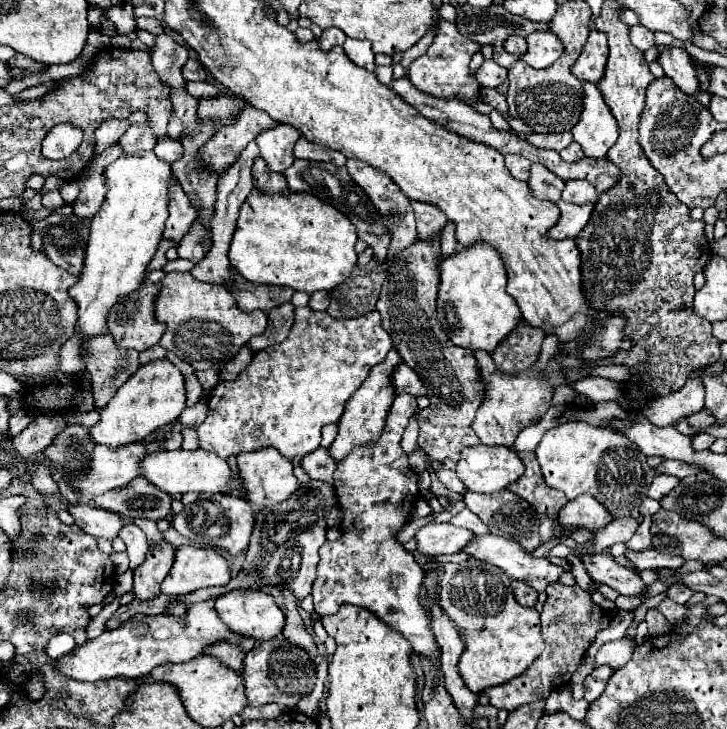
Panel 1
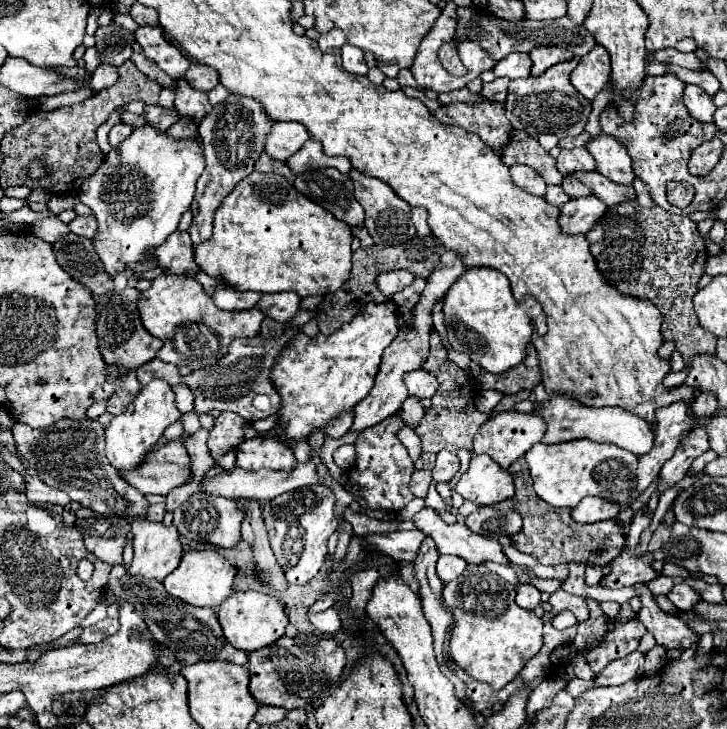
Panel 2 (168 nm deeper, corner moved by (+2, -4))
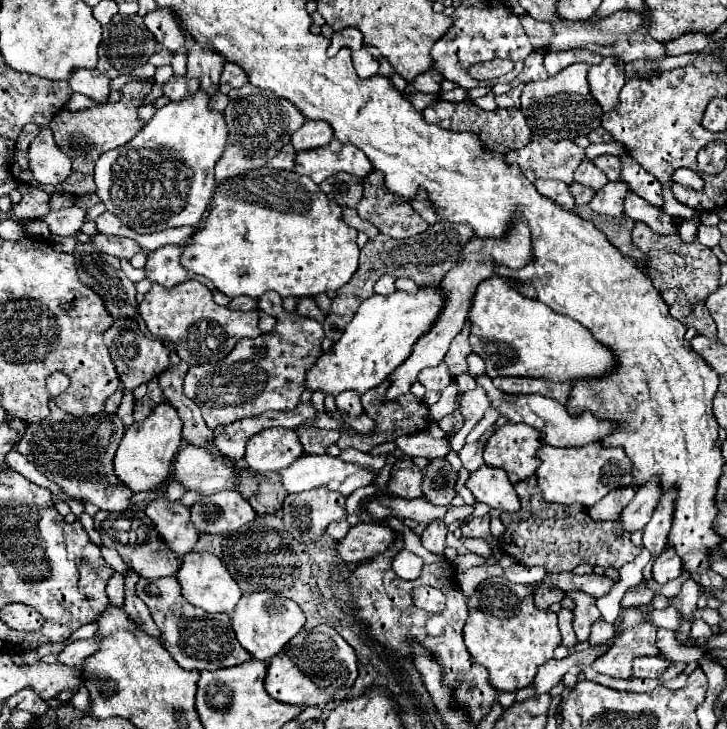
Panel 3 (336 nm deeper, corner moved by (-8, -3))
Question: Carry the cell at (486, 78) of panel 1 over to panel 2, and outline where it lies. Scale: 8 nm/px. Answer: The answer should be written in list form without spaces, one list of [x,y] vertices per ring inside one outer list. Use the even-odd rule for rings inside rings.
[[[496,78],[490,84],[484,84],[482,88],[482,96],[492,100],[492,102],[504,102],[508,92],[508,78]]]

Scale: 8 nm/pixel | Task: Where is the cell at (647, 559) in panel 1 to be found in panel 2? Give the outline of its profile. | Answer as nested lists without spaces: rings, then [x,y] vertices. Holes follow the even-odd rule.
[[[620,554],[620,558],[616,558],[610,564],[610,572],[606,572],[600,580],[602,586],[606,588],[624,588],[624,586],[634,586],[638,582],[648,582],[658,578],[660,574],[656,570],[650,568],[650,554],[636,558],[630,554]]]

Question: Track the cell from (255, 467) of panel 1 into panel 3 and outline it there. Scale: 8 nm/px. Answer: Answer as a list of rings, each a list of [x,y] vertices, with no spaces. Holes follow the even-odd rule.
[[[270,427],[248,439],[244,461],[252,471],[268,473],[292,465],[304,453],[294,429]]]

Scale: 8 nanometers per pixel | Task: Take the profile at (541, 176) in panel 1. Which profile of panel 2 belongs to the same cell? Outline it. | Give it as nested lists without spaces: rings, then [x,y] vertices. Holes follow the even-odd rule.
[[[548,186],[548,194],[546,194],[546,202],[552,206],[562,206],[566,204],[570,198],[564,194],[562,186]]]

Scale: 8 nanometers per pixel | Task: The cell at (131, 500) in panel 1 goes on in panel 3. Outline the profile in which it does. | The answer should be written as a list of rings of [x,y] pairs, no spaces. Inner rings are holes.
[[[52,409],[52,413],[40,421],[26,427],[24,437],[16,445],[16,449],[28,457],[36,469],[54,481],[64,493],[78,497],[82,501],[94,503],[102,511],[120,513],[128,509],[136,509],[132,503],[132,491],[126,489],[122,481],[118,481],[114,473],[114,453],[124,433],[124,423],[114,413],[98,413],[90,417],[74,417],[60,409]]]

